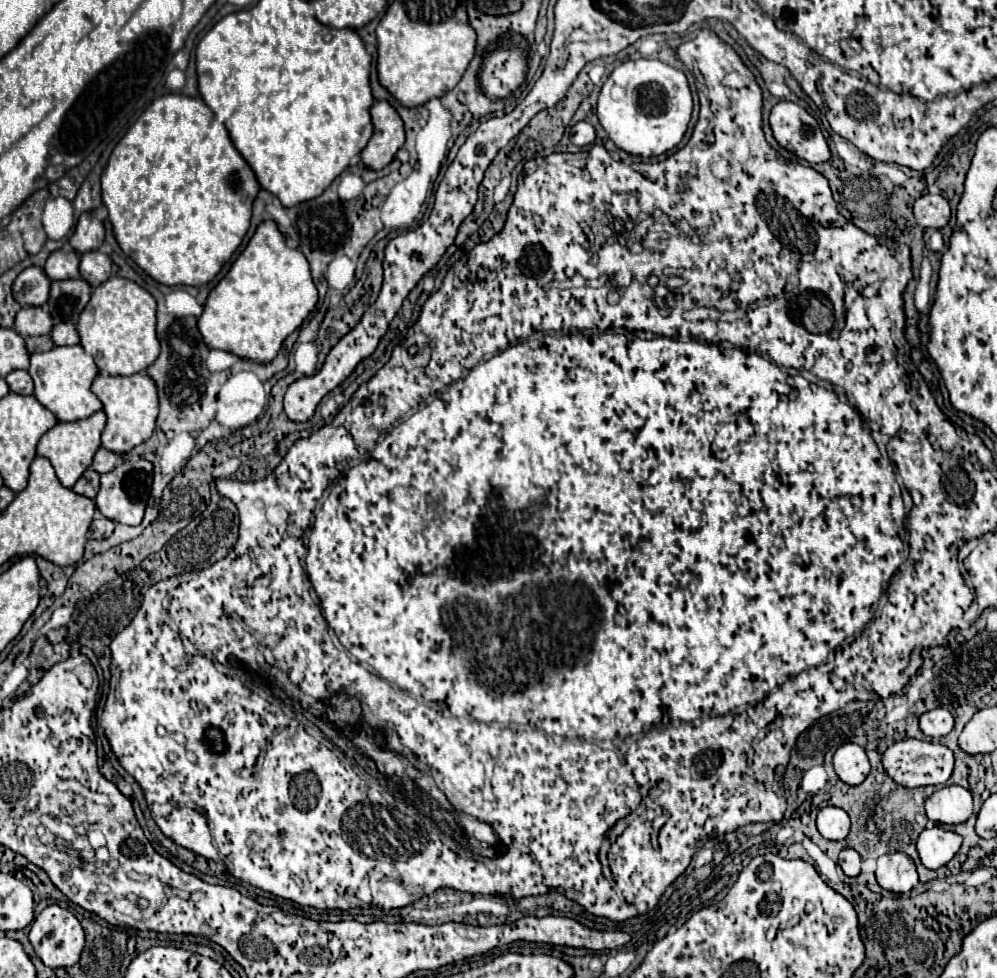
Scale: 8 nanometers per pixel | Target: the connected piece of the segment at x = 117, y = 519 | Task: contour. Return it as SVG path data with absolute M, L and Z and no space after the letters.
M146 459L138 461L124 461L120 463L114 471L104 473L100 477L100 491L94 499L96 509L110 521L114 523L124 523L124 525L140 525L144 517L144 509L150 497L150 487L152 487L152 463Z

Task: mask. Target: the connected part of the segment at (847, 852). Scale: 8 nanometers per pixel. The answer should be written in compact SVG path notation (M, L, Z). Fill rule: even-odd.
M842 849L840 853L840 867L848 877L856 877L860 873L860 855L854 849Z

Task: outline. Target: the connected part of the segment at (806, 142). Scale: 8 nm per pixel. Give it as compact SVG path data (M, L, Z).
M778 101L770 111L770 129L780 147L792 151L808 163L830 159L828 143L814 117L792 101Z

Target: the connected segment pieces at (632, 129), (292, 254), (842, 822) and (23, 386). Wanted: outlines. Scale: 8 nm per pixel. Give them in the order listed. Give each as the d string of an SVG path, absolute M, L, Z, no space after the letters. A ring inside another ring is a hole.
M630 59L618 65L602 85L596 115L618 149L638 157L662 155L674 149L688 129L692 93L682 71L656 59Z
M264 221L258 225L256 233L244 247L244 251L236 257L230 271L218 281L218 285L208 293L204 303L204 311L198 317L198 331L202 341L210 349L220 349L238 355L240 359L270 363L280 351L282 341L302 325L302 321L310 315L314 305L318 303L318 291L310 277L310 267L306 257L298 249L288 249L282 233L278 231L274 221Z
M824 807L818 811L818 831L824 839L842 841L850 831L850 817L840 807Z
M12 371L10 375L6 375L6 383L12 393L18 393L18 395L32 395L34 393L34 385L32 385L28 371Z

